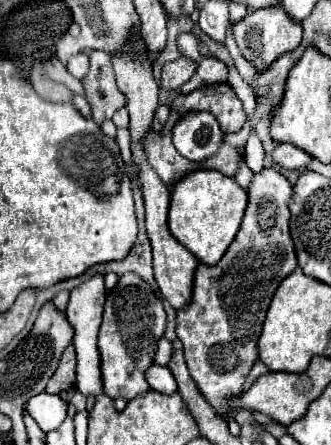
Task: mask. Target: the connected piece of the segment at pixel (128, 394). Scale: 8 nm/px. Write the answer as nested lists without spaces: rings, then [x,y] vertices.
[[[127,272],[125,276],[121,276],[117,286],[111,292],[107,292],[103,322],[99,330],[101,374],[105,394],[109,398],[123,398],[129,402],[151,390],[145,380],[145,372],[149,366],[153,366],[157,342],[165,336],[165,328],[167,314],[155,290],[135,272]]]

